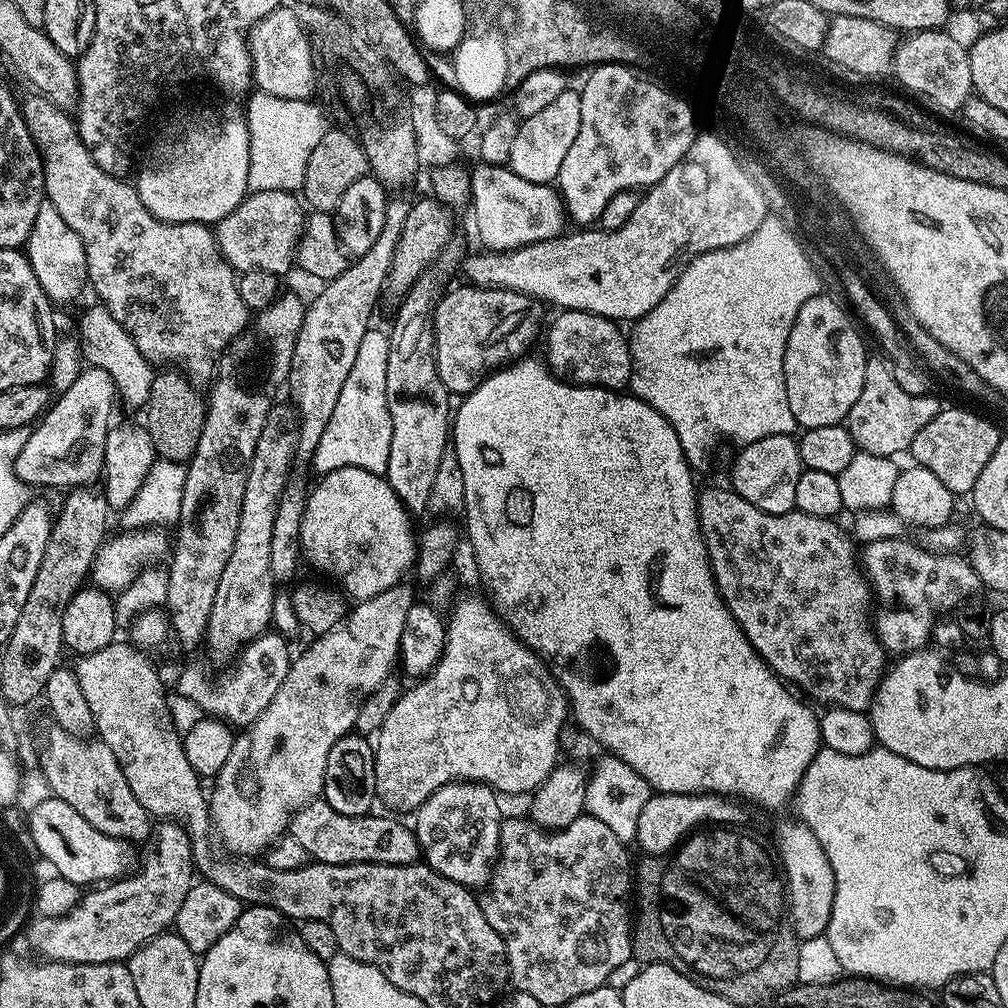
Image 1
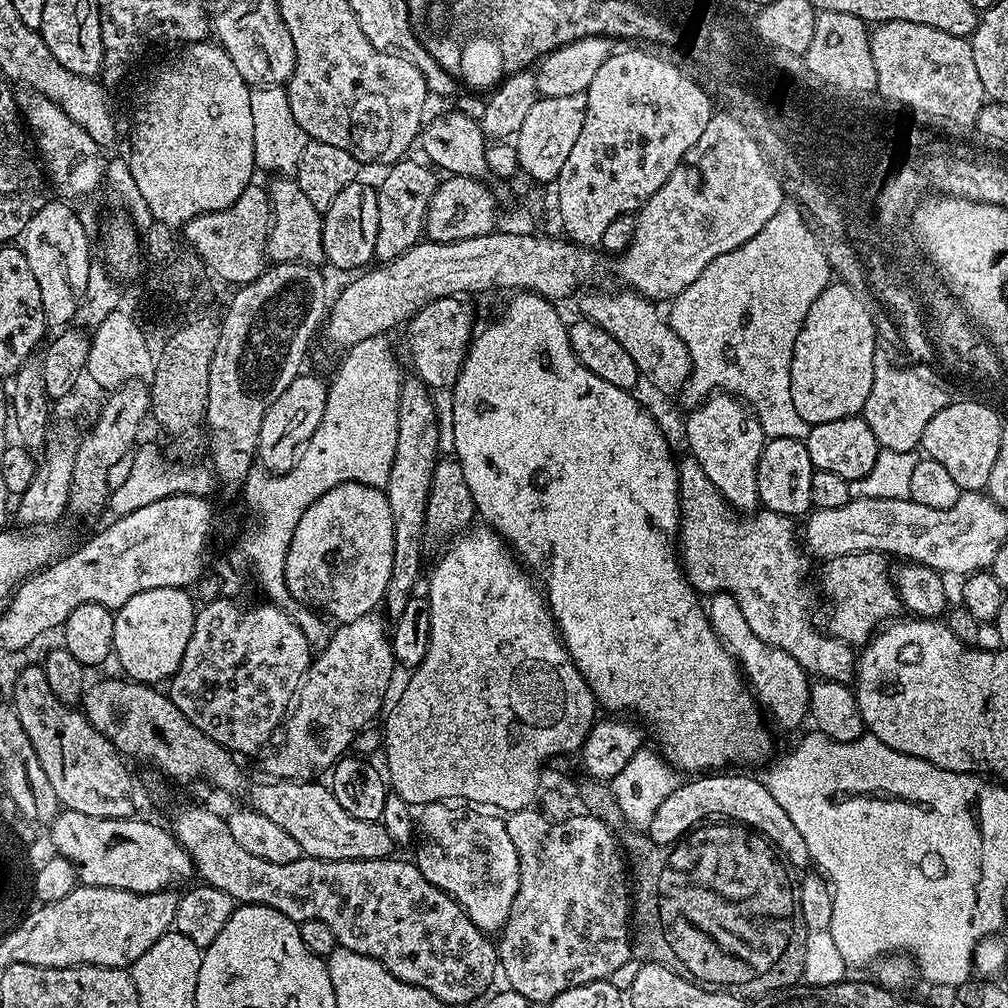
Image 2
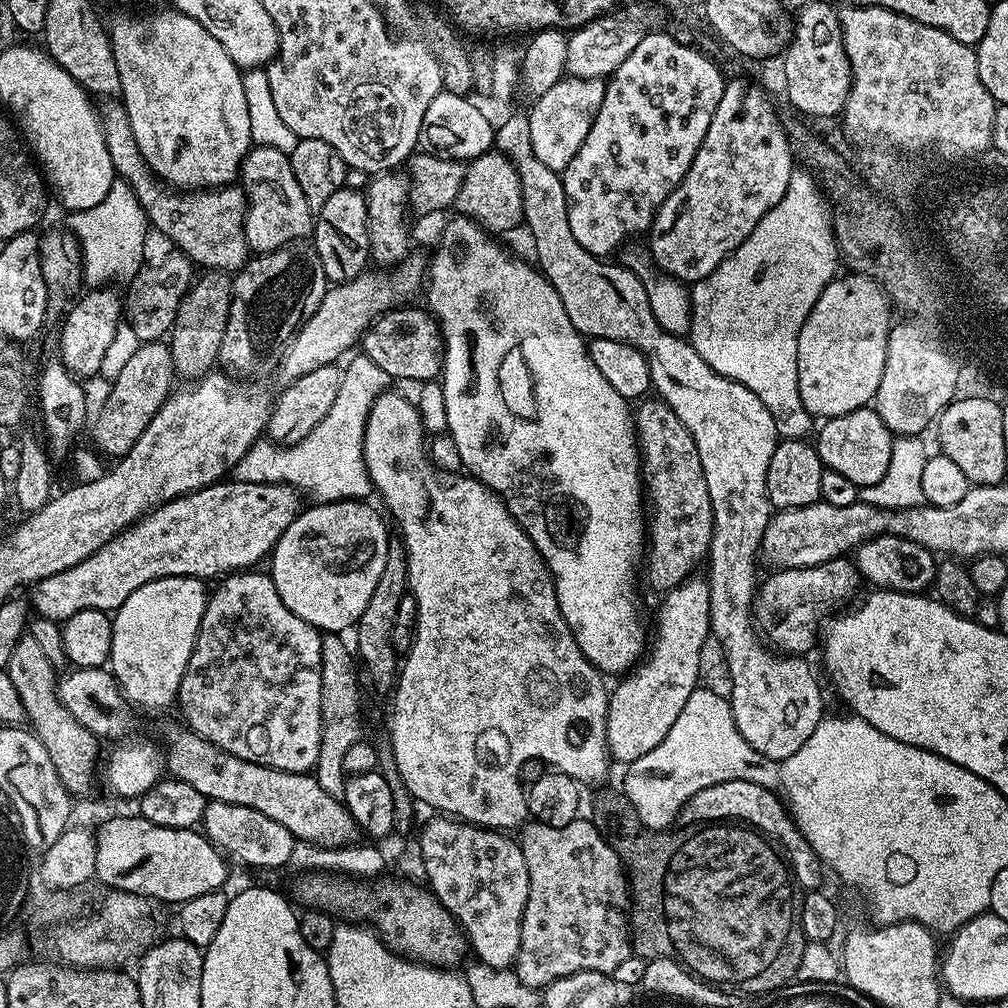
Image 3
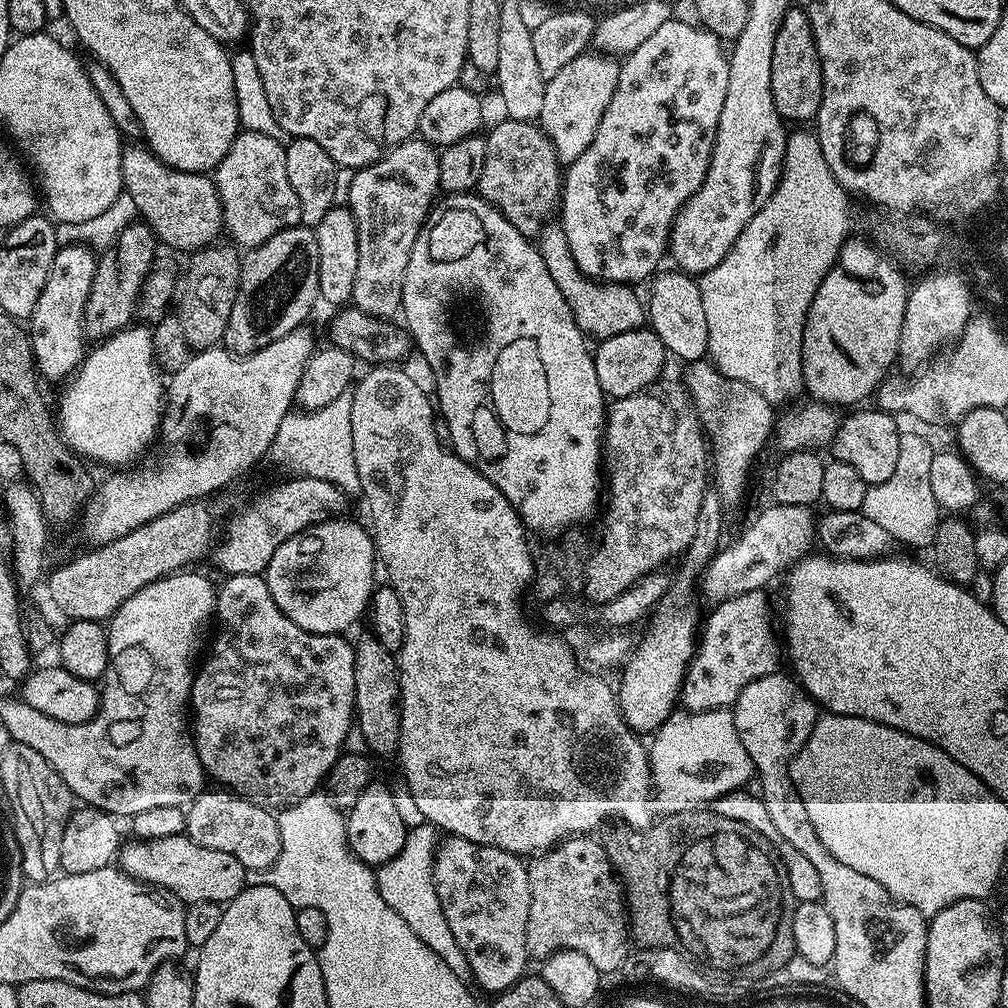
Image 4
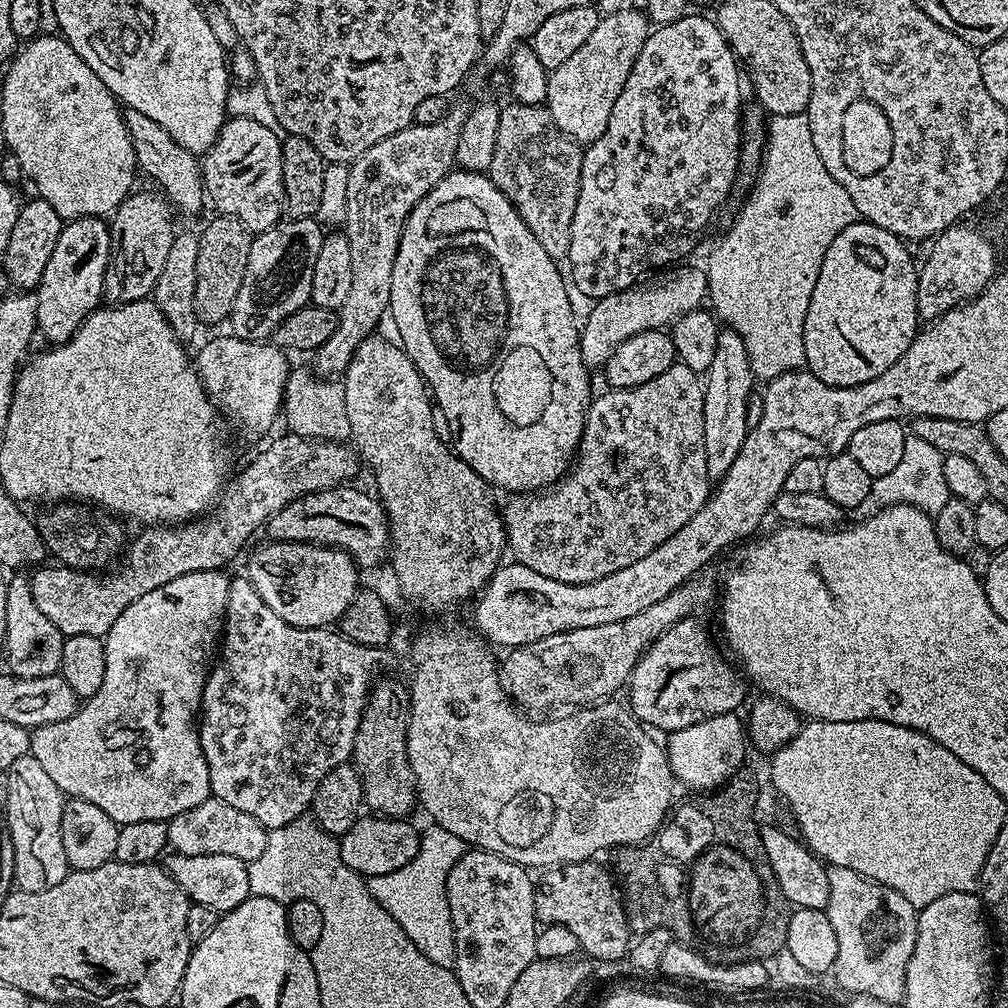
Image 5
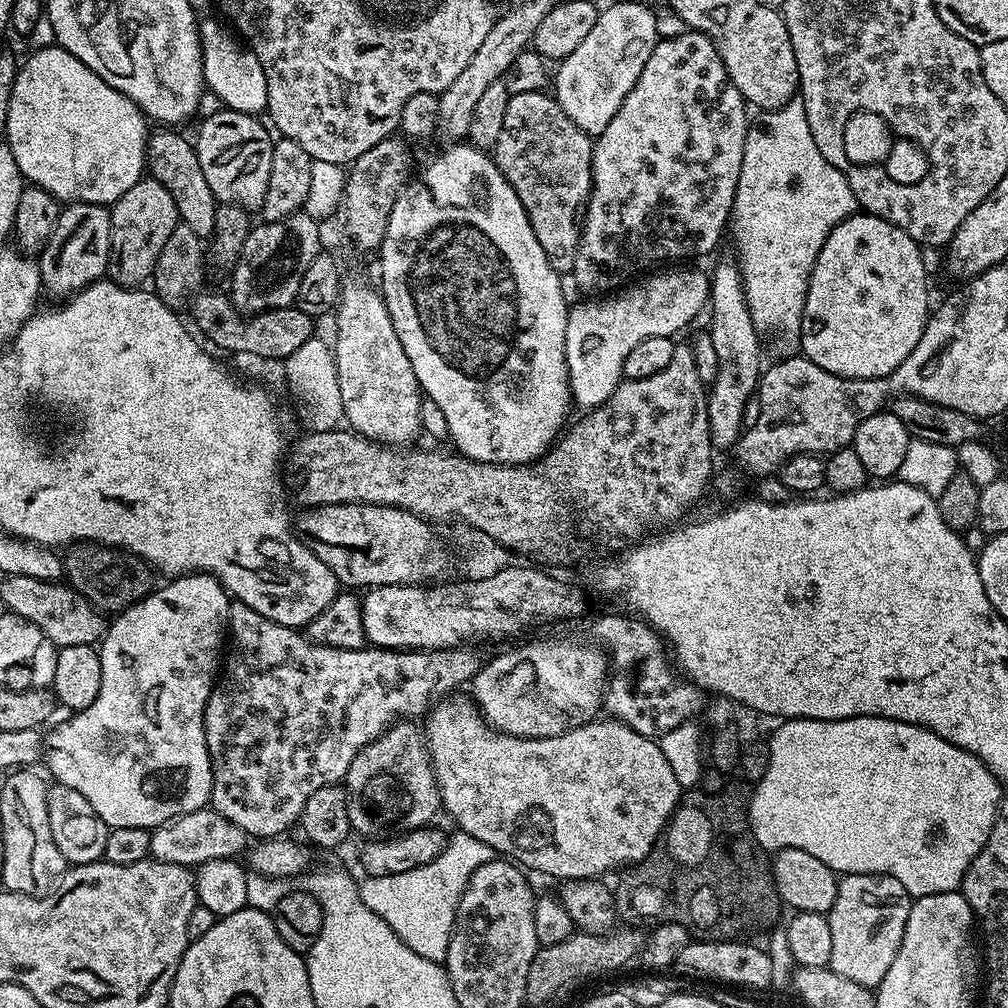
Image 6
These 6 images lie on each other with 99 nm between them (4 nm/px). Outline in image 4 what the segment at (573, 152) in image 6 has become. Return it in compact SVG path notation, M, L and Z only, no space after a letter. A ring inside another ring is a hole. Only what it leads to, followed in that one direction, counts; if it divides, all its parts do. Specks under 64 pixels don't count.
M507 118L501 119L501 121L501 124L498 125L492 133L487 133L486 136L488 149L486 150L486 163L482 165L482 178L478 185L478 194L486 203L495 206L495 208L511 222L514 226L514 230L518 230L521 234L529 238L536 238L539 237L540 231L542 231L544 225L549 223L550 216L548 216L548 212L555 213L560 207L560 201L562 199L562 165L558 154L554 150L554 146L550 142L550 138L544 132L544 129L540 127L539 123L530 120L518 122L517 120L509 120Z

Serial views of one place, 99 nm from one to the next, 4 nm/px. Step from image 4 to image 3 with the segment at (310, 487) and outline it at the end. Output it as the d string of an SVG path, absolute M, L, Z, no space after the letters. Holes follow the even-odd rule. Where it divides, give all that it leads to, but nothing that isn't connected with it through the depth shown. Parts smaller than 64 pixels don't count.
M225 478L218 484L211 484L205 488L199 488L196 492L188 492L184 496L174 498L170 502L166 502L162 506L158 506L153 512L147 512L140 520L125 528L123 532L119 532L117 536L110 542L106 542L106 546L102 546L94 554L90 554L90 558L86 558L82 562L78 562L78 566L70 566L70 570L62 570L62 574L50 574L50 578L42 578L31 589L32 604L36 607L35 615L45 620L54 620L63 622L68 620L75 612L82 610L99 610L99 612L115 613L117 608L122 606L122 602L126 602L126 598L130 594L134 594L134 590L138 590L138 586L142 586L146 582L154 582L158 578L170 578L171 576L194 576L197 578L209 578L208 576L224 576L227 572L236 572L239 568L248 568L251 564L256 564L260 559L267 557L275 548L276 543L286 530L286 526L290 526L290 522L294 522L302 511L302 496L297 489L292 488L288 484L258 484L256 482L242 482L235 478Z

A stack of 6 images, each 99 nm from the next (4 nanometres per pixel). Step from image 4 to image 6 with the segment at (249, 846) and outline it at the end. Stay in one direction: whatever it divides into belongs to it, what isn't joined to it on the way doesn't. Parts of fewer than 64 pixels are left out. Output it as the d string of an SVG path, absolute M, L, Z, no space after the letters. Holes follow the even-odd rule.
M205 806L190 810L190 814L178 814L156 828L151 829L150 856L158 862L174 862L178 866L195 869L197 866L215 860L230 860L239 857L245 851L244 831L230 818L222 818L211 808Z

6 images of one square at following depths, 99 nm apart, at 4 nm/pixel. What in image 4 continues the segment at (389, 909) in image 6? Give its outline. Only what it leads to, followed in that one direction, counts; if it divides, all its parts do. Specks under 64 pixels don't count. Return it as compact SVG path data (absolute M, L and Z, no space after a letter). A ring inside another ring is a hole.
M430 823L422 826L414 826L408 829L406 842L402 842L402 850L390 862L379 865L375 869L376 889L382 894L382 902L458 974L458 978L468 982L472 980L470 962L466 962L466 954L462 946L458 946L453 932L450 930L450 922L446 922L446 914L442 910L442 902L438 898L438 890L434 886L434 862L436 861L436 849L440 847L441 833Z

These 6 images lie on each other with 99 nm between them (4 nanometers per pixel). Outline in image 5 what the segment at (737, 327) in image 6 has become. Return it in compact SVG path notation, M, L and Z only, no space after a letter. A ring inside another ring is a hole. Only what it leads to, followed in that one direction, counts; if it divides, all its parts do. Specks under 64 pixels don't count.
M721 330L718 334L718 347L714 350L714 362L702 380L704 401L702 402L702 442L706 442L706 470L708 479L719 482L730 470L742 442L746 442L750 421L748 402L753 399L752 367L746 350L746 342L731 330Z

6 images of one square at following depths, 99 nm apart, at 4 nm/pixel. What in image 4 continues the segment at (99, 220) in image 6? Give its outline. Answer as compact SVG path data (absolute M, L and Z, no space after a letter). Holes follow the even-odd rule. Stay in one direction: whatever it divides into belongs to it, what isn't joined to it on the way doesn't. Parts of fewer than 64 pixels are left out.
M66 244L56 249L46 286L42 286L38 306L34 306L30 317L32 356L36 360L37 373L43 379L45 376L48 380L67 381L76 375L84 360L84 311L86 298L90 298L90 282L94 282L97 263L97 253L86 244Z

